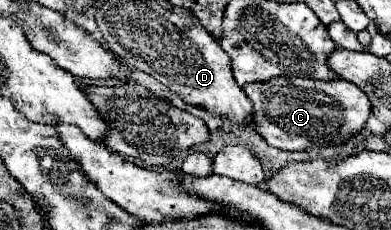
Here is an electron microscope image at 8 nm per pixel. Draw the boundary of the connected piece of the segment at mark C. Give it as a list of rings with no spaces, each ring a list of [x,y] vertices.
[[[272,78],[244,86],[246,96],[254,106],[252,126],[274,148],[302,150],[346,142],[358,134],[370,114],[368,96],[342,78],[312,80],[312,78]]]

